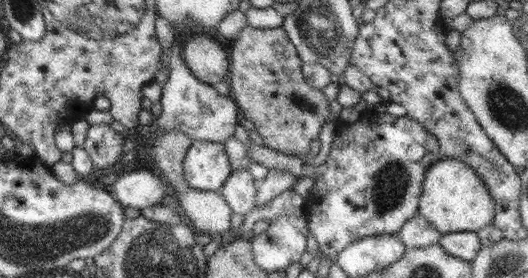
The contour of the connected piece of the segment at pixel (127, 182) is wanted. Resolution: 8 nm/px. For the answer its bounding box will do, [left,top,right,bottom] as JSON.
[111,169,167,211]

